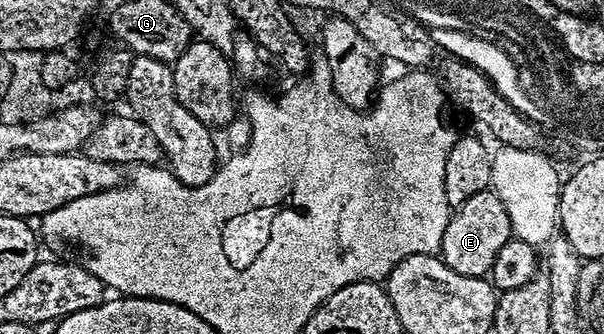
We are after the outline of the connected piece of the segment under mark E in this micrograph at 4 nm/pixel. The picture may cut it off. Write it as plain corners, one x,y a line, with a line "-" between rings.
489,188
473,195
473,199
458,206
450,214
441,258
459,275
486,278
493,267
493,259
497,259
497,251
501,251
501,247
512,240
509,211
505,211
505,203
496,195
494,188

